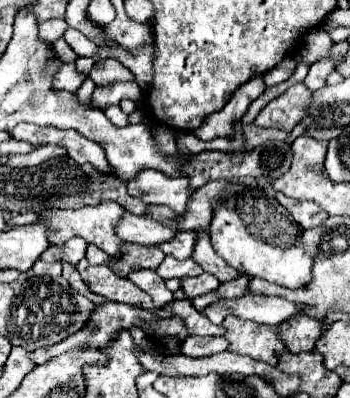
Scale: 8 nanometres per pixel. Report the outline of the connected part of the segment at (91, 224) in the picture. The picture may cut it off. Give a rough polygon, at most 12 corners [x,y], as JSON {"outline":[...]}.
{"outline":[[111,200],[77,210],[43,210],[49,242],[79,236],[121,256],[113,226],[123,208]]}

